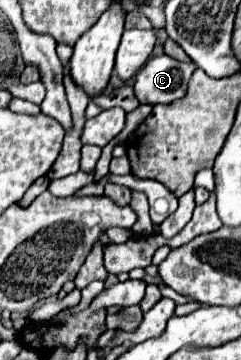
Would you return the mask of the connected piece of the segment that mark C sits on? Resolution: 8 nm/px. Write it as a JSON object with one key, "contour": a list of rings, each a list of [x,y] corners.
{"contour":[[[169,55],[153,57],[135,75],[135,95],[141,103],[173,103],[185,95],[195,65],[181,63]]]}

